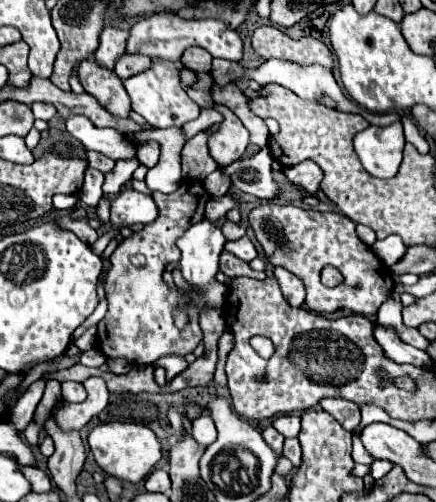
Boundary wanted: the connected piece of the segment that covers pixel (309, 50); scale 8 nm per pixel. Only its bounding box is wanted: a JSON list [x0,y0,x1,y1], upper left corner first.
[253,25,333,69]

